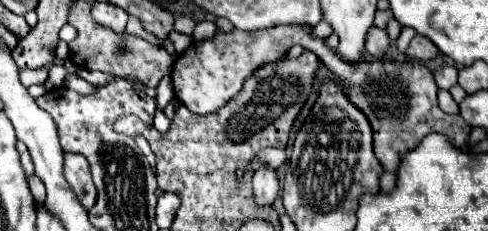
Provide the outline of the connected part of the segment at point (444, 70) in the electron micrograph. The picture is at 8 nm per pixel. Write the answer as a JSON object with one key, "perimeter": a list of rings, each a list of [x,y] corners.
{"perimeter":[[[444,65],[444,67],[438,67],[434,71],[434,77],[436,77],[436,85],[440,89],[450,89],[452,85],[456,85],[456,77],[458,77],[458,69],[456,67],[450,67],[450,65]]]}

